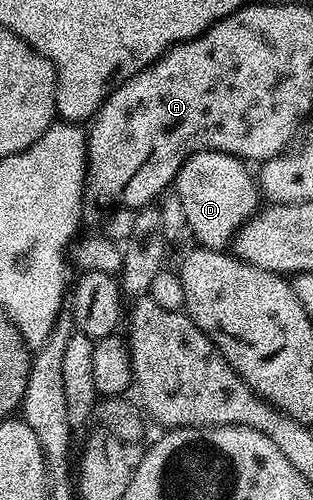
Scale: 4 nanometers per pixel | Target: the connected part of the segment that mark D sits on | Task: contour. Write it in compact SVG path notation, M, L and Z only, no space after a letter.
M197 151L179 169L175 192L185 214L185 223L200 246L228 248L237 230L257 214L259 187L245 167L248 166L235 155L222 151Z

